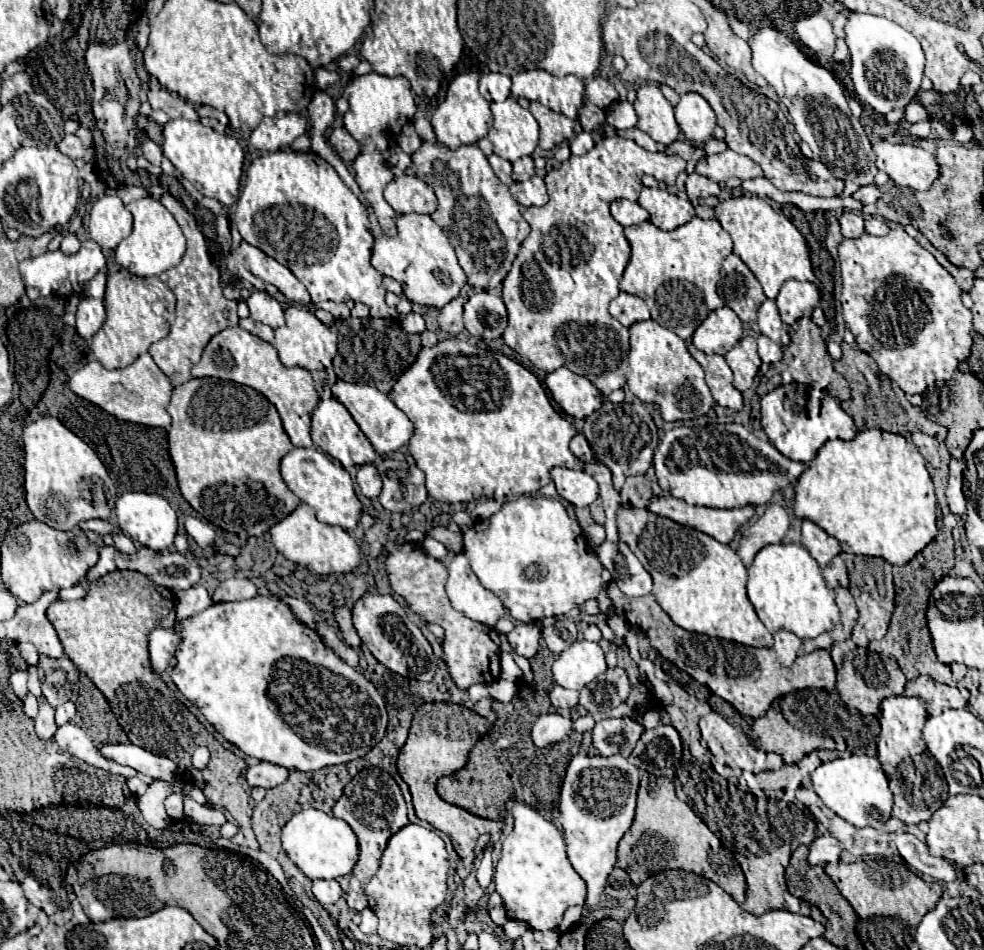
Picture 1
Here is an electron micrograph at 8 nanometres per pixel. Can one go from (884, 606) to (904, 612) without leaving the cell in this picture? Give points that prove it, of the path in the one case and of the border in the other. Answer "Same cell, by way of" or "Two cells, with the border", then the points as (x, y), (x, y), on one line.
Two cells, with the border (868, 646), (872, 640), (884, 638), (886, 632), (888, 632), (890, 620), (892, 619), (892, 614), (894, 614), (895, 586), (893, 585), (893, 565)

